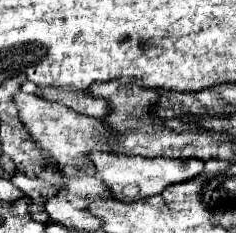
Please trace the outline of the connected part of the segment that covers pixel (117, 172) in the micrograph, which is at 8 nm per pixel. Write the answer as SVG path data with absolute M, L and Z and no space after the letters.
M97 154L97 176L113 190L113 196L123 202L135 202L137 198L147 198L161 194L169 184L189 182L203 172L203 160L197 158L143 158L143 156L123 156L123 154Z

